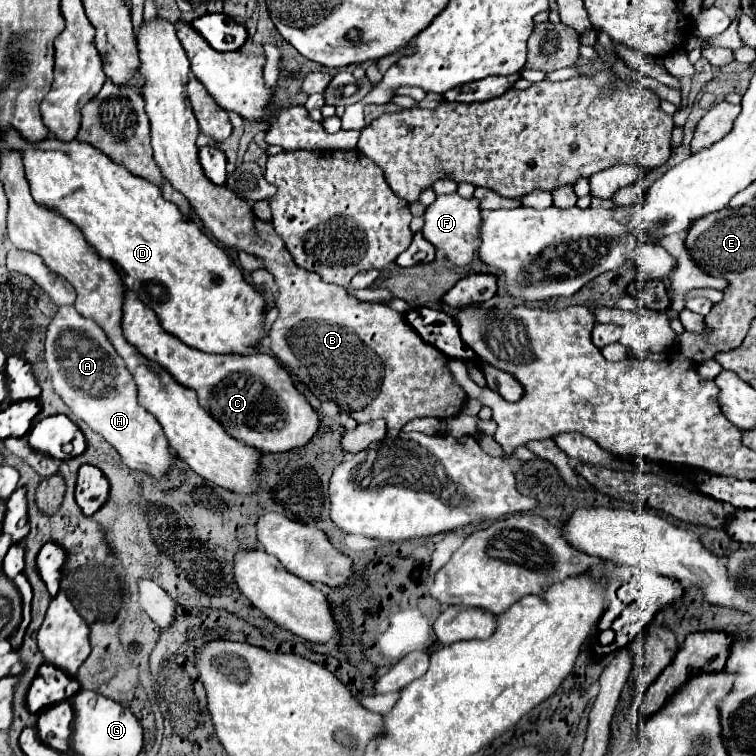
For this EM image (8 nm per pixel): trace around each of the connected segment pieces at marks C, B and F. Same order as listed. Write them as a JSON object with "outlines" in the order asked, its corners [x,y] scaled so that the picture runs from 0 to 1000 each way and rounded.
{"outlines":[[[[175,385],[164,388],[161,435],[169,454],[175,454],[188,470],[220,485],[243,512],[257,515],[265,536],[278,544],[278,549],[286,552],[286,557],[310,581],[349,599],[370,599],[405,589],[418,573],[418,544],[386,509],[384,493],[368,480],[365,472],[341,464],[328,470],[280,470],[254,462],[230,443],[222,443],[212,433],[206,414],[185,401],[183,390]]],[[[204,25],[196,33],[188,30],[183,65],[204,210],[214,231],[251,266],[270,300],[296,327],[347,343],[349,356],[365,366],[368,422],[354,448],[357,462],[376,485],[426,533],[442,533],[450,546],[460,546],[474,560],[508,554],[513,567],[532,567],[550,552],[593,554],[606,549],[616,533],[616,520],[601,507],[590,485],[593,472],[561,454],[556,443],[534,427],[532,414],[508,401],[474,398],[455,380],[431,374],[423,364],[394,353],[357,292],[341,290],[328,266],[317,263],[296,245],[283,245],[270,231],[259,194],[262,163],[246,126],[251,83],[233,49],[230,33],[217,25]]],[[[593,255],[577,261],[571,271],[563,274],[561,282],[561,303],[558,311],[579,329],[590,335],[590,340],[601,351],[619,351],[630,335],[630,327],[635,327],[635,311],[630,311],[630,300],[635,300],[635,269],[630,269],[630,261],[614,263],[606,255]]]]}

